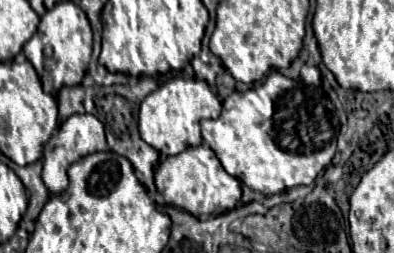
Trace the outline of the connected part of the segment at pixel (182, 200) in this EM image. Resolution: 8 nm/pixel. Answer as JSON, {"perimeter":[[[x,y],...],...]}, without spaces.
{"perimeter":[[[204,144],[186,148],[176,156],[168,156],[156,170],[156,188],[164,194],[168,204],[182,208],[196,218],[220,216],[224,212],[230,212],[242,196],[242,186],[238,178],[230,176],[222,168],[216,154],[210,150],[210,146]]]}

